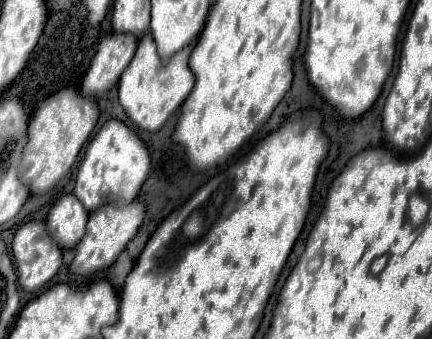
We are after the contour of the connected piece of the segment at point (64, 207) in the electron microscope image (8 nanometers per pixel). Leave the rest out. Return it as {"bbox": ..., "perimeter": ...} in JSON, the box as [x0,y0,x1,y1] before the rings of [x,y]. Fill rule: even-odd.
{"bbox":[46,194,88,248],"perimeter":[[[74,194],[60,196],[54,206],[48,212],[46,226],[54,238],[58,238],[58,244],[62,248],[74,248],[86,230],[88,212],[84,206],[74,198]]]}

